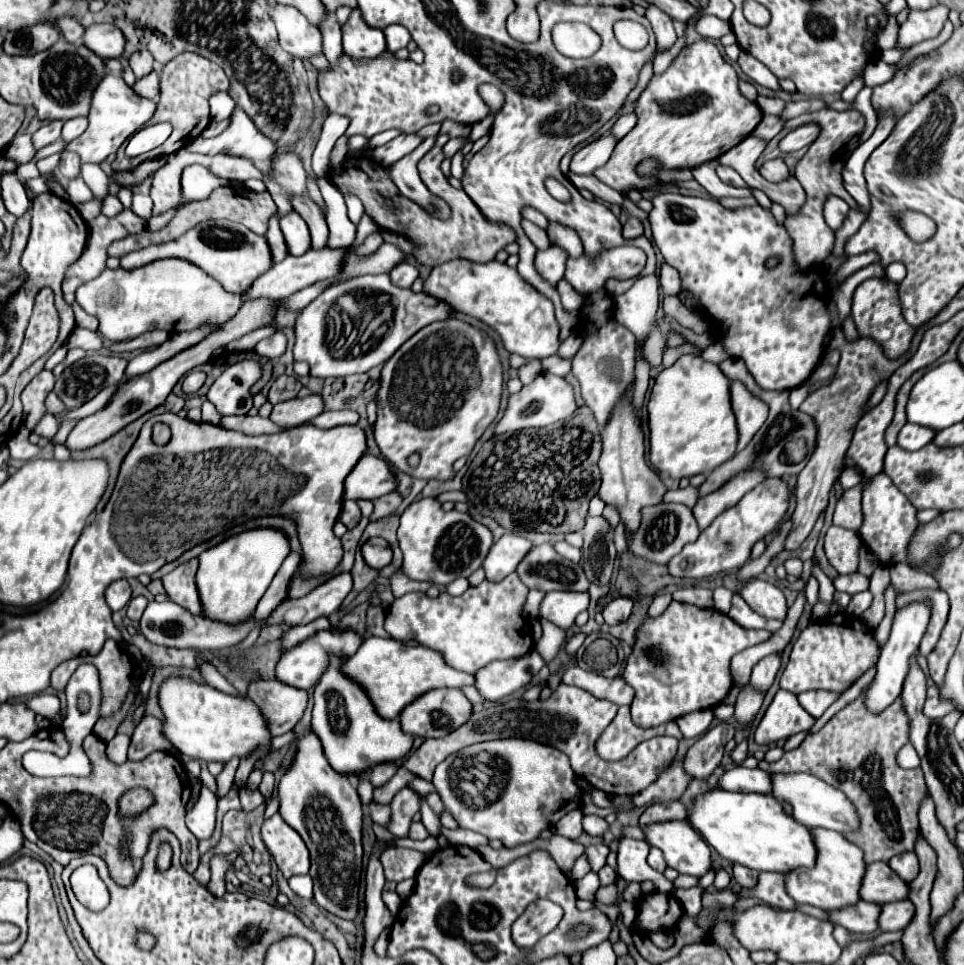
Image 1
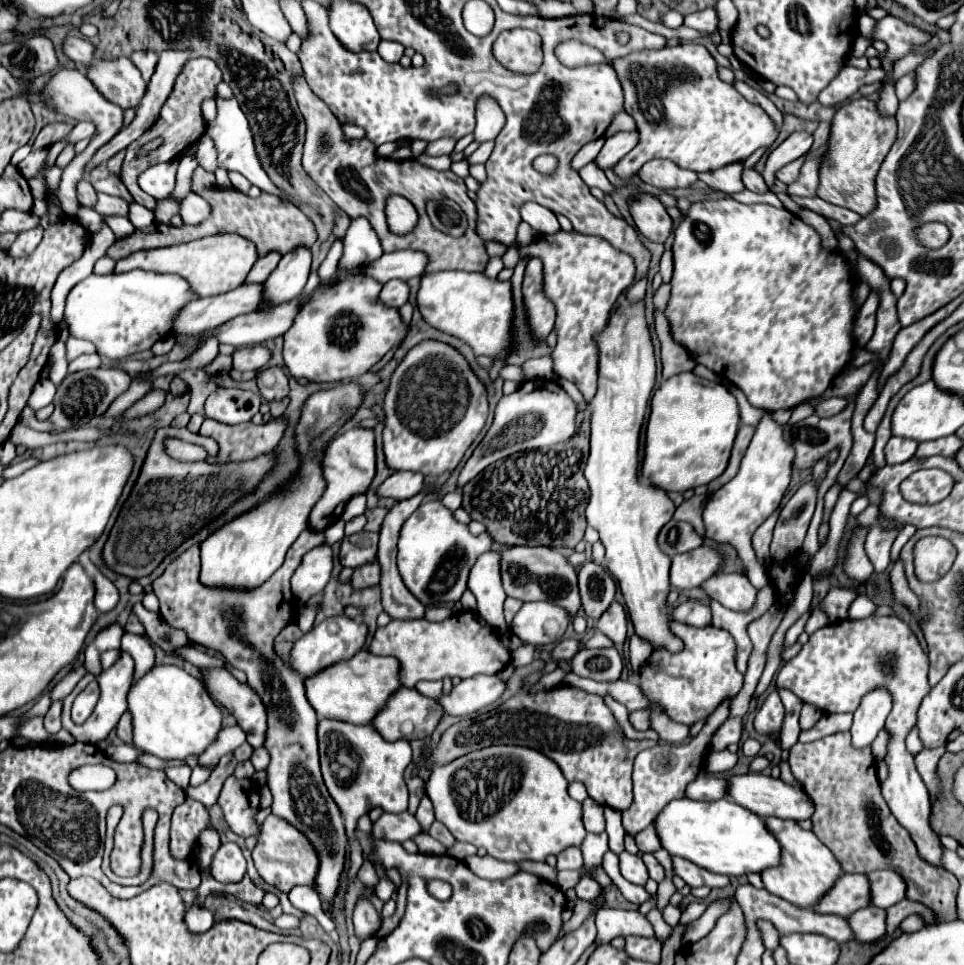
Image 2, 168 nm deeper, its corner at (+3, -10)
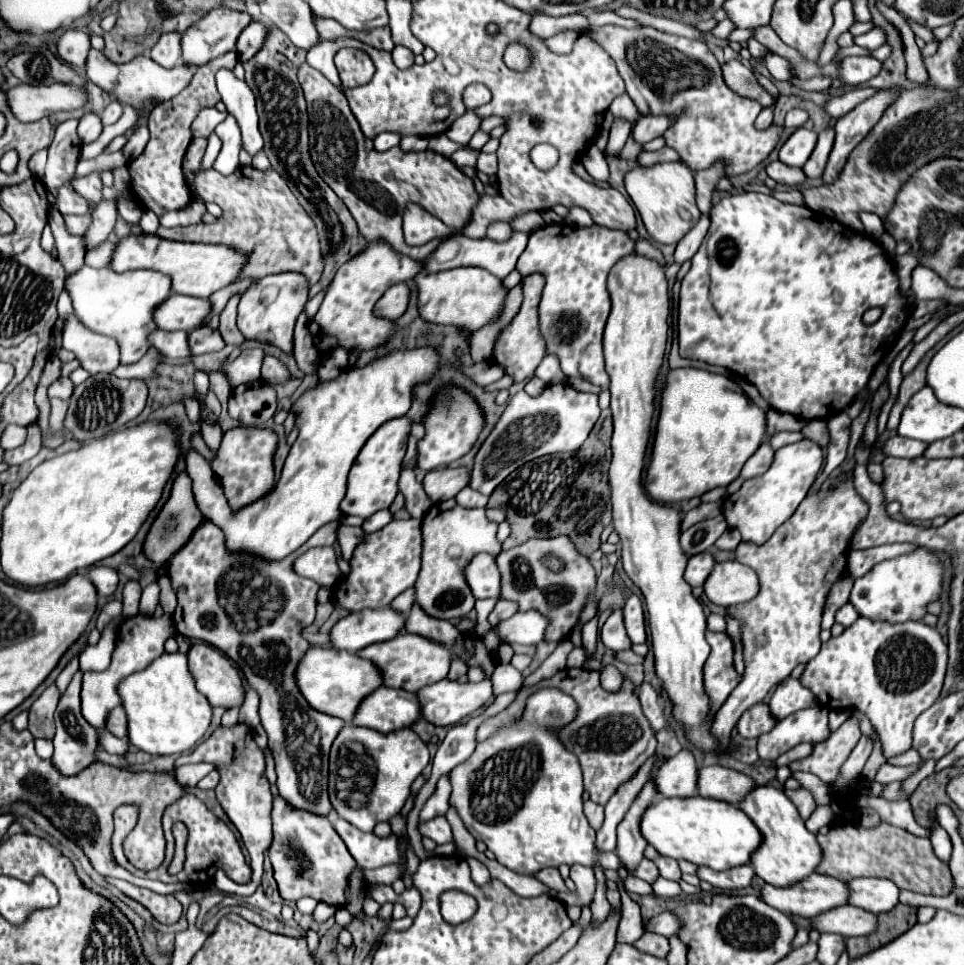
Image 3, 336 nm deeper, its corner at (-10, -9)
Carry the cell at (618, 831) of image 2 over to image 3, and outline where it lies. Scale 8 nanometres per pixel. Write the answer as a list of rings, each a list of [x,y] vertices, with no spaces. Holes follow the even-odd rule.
[[[621,867],[618,869],[619,881],[618,889],[621,894],[622,918],[619,931],[617,931],[617,941],[619,943],[635,943],[645,931],[643,931],[643,921],[639,913],[639,905],[629,897],[623,886],[623,880],[627,877],[627,871]]]

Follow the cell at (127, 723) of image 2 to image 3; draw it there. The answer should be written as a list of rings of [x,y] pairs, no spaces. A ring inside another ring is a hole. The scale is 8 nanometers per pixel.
[[[115,707],[109,711],[107,721],[105,721],[105,729],[109,733],[113,733],[115,737],[125,737],[127,729],[125,729],[125,711],[121,707]]]

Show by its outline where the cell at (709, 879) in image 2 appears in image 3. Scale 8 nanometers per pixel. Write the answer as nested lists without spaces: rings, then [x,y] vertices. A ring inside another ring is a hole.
[[[739,865],[735,869],[727,869],[727,871],[713,871],[713,869],[705,869],[699,867],[697,871],[699,879],[709,881],[713,887],[723,889],[723,891],[737,891],[737,889],[745,889],[751,885],[753,879],[753,867],[751,865]]]

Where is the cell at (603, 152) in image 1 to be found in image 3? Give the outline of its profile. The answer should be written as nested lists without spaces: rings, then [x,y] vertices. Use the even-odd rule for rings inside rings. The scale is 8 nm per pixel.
[[[649,115],[649,117],[641,117],[637,121],[637,125],[633,127],[633,139],[639,145],[647,143],[647,141],[663,135],[669,129],[669,125],[673,123],[673,119],[675,119],[673,115]]]

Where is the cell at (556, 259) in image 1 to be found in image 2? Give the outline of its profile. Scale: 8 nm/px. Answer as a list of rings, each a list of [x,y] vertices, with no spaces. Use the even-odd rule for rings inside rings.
[[[532,258],[528,262],[522,290],[524,290],[524,302],[526,302],[526,310],[528,310],[532,332],[534,332],[536,338],[546,338],[550,334],[550,330],[554,328],[556,306],[544,294],[540,258]]]

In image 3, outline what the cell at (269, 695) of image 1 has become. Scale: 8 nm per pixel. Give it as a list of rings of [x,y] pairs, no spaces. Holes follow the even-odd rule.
[[[195,643],[187,651],[189,673],[197,683],[197,691],[205,693],[213,707],[241,707],[243,683],[233,661],[207,643]]]

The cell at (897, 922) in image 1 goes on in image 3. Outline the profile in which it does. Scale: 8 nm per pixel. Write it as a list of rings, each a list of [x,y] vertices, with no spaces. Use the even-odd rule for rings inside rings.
[[[841,905],[837,909],[829,909],[825,913],[815,915],[811,927],[819,933],[839,933],[843,937],[863,937],[873,933],[877,927],[877,915],[865,913],[853,905]]]

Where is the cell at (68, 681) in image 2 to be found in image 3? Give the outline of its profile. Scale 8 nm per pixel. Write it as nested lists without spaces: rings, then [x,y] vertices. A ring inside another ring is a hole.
[[[111,621],[103,631],[97,645],[87,645],[81,653],[81,671],[105,671],[109,667],[115,645],[115,621]]]

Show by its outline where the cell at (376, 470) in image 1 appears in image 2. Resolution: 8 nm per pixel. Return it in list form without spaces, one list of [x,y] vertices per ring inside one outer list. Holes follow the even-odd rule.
[[[394,472],[388,476],[378,488],[376,496],[378,498],[392,498],[396,502],[406,500],[416,496],[422,490],[424,476],[422,474],[412,474],[412,472]]]

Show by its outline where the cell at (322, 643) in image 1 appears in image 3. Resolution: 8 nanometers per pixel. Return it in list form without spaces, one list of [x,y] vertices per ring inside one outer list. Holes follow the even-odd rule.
[[[385,607],[385,609],[363,609],[349,613],[331,631],[331,643],[337,649],[357,653],[367,645],[389,641],[405,629],[405,615]]]

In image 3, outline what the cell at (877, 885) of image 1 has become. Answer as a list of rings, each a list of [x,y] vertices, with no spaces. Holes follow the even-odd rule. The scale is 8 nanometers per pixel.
[[[817,873],[785,887],[765,883],[759,895],[761,901],[791,917],[815,917],[817,913],[843,905],[845,897],[847,883]]]

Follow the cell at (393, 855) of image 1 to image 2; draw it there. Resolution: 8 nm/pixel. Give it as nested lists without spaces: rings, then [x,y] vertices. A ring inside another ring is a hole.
[[[382,878],[382,880],[376,884],[376,888],[374,888],[374,894],[376,894],[378,898],[382,898],[384,902],[388,902],[394,892],[396,892],[396,884],[394,884],[390,878]]]

